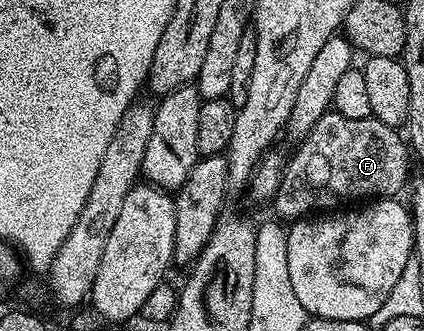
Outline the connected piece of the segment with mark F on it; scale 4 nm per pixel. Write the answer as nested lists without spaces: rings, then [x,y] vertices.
[[[329,111],[296,148],[299,149],[296,150],[295,157],[286,161],[281,186],[273,201],[276,212],[274,215],[283,222],[294,222],[310,217],[320,210],[335,210],[368,198],[395,198],[407,184],[408,141],[396,129],[385,126],[385,122],[375,119],[374,116],[354,120],[345,118],[345,114]]]

